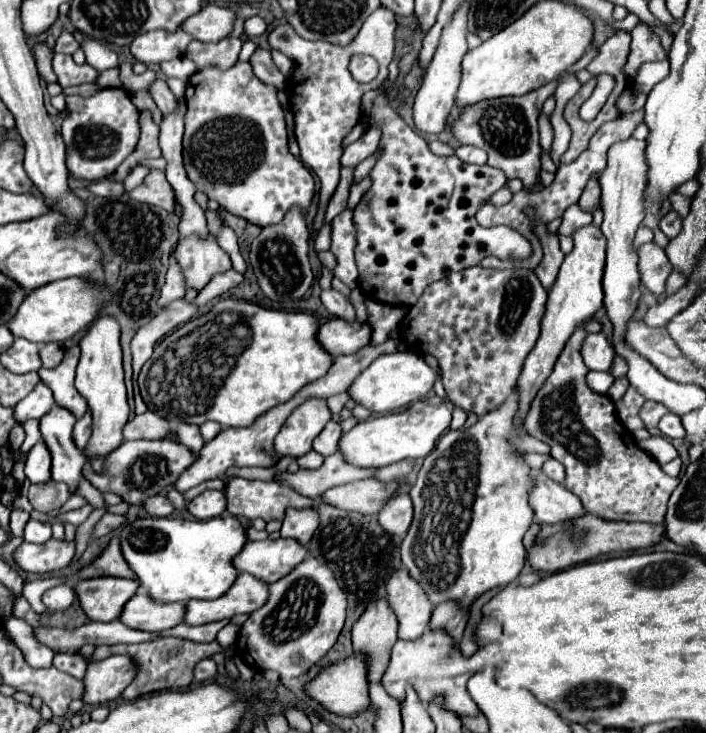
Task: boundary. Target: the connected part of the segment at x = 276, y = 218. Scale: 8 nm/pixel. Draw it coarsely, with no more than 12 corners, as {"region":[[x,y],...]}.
{"region":[[236,61],[186,85],[184,169],[260,227],[312,173],[276,93]]}

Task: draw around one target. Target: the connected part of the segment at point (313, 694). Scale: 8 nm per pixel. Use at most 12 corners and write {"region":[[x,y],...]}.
{"region":[[364,655],[324,667],[304,683],[334,715],[372,709]]}

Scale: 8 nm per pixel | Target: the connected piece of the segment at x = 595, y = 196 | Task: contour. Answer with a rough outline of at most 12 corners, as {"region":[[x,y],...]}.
{"region":[[588,181],[578,205],[594,213],[600,207],[600,183]]}

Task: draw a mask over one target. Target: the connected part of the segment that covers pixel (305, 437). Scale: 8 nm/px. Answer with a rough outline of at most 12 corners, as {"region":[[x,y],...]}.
{"region":[[324,399],[300,405],[274,439],[274,451],[298,459],[330,421]]}

